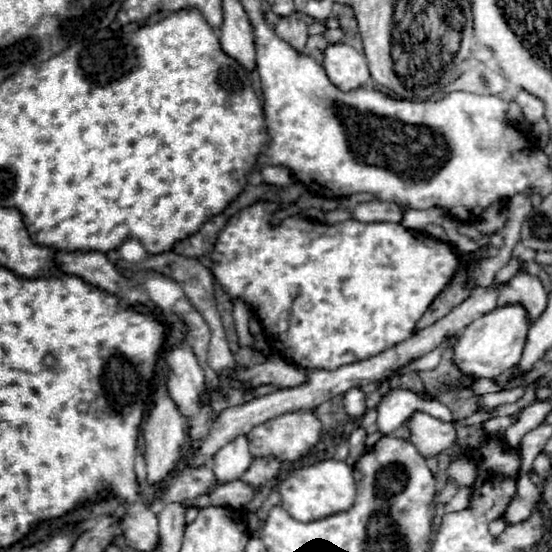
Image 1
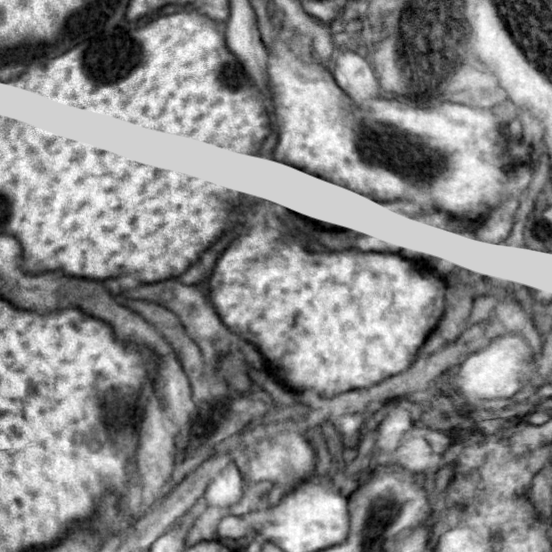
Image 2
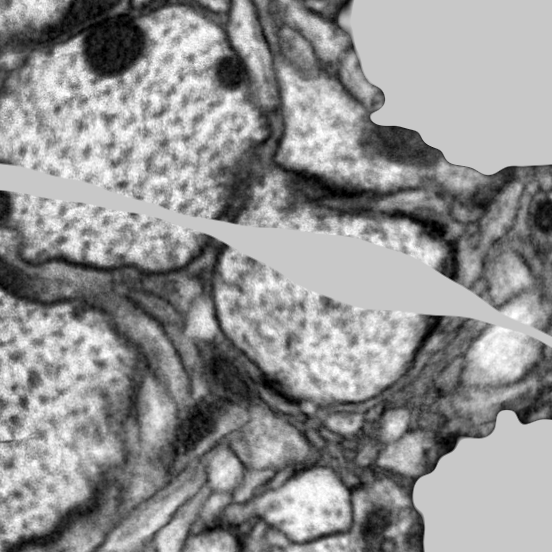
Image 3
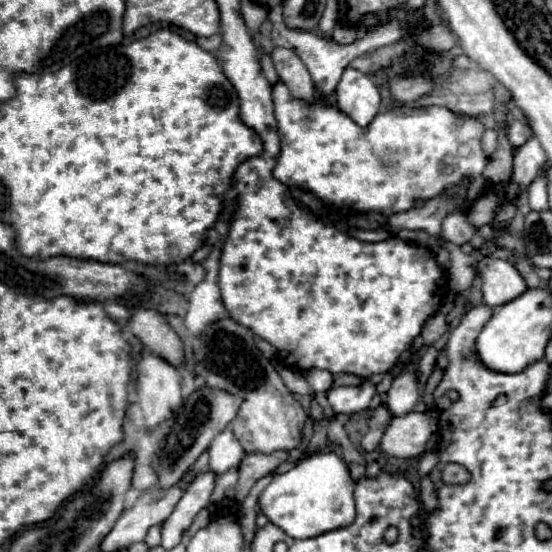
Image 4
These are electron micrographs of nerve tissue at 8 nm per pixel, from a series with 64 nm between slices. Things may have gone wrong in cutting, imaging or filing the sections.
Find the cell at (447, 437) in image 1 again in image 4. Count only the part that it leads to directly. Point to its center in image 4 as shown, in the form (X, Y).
(407, 436)

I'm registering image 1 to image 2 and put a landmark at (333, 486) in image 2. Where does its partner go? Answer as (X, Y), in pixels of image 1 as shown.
(339, 452)

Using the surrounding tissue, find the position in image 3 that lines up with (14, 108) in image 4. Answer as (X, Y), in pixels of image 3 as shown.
(22, 82)

